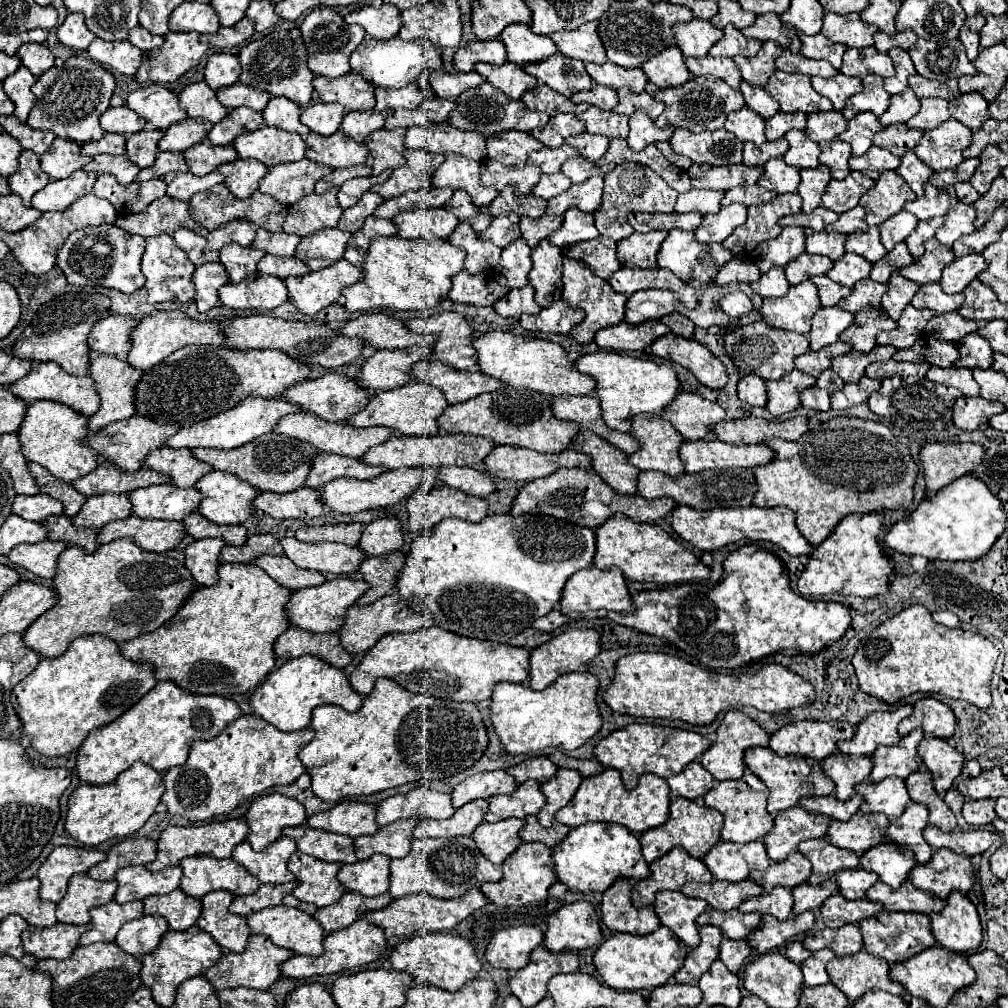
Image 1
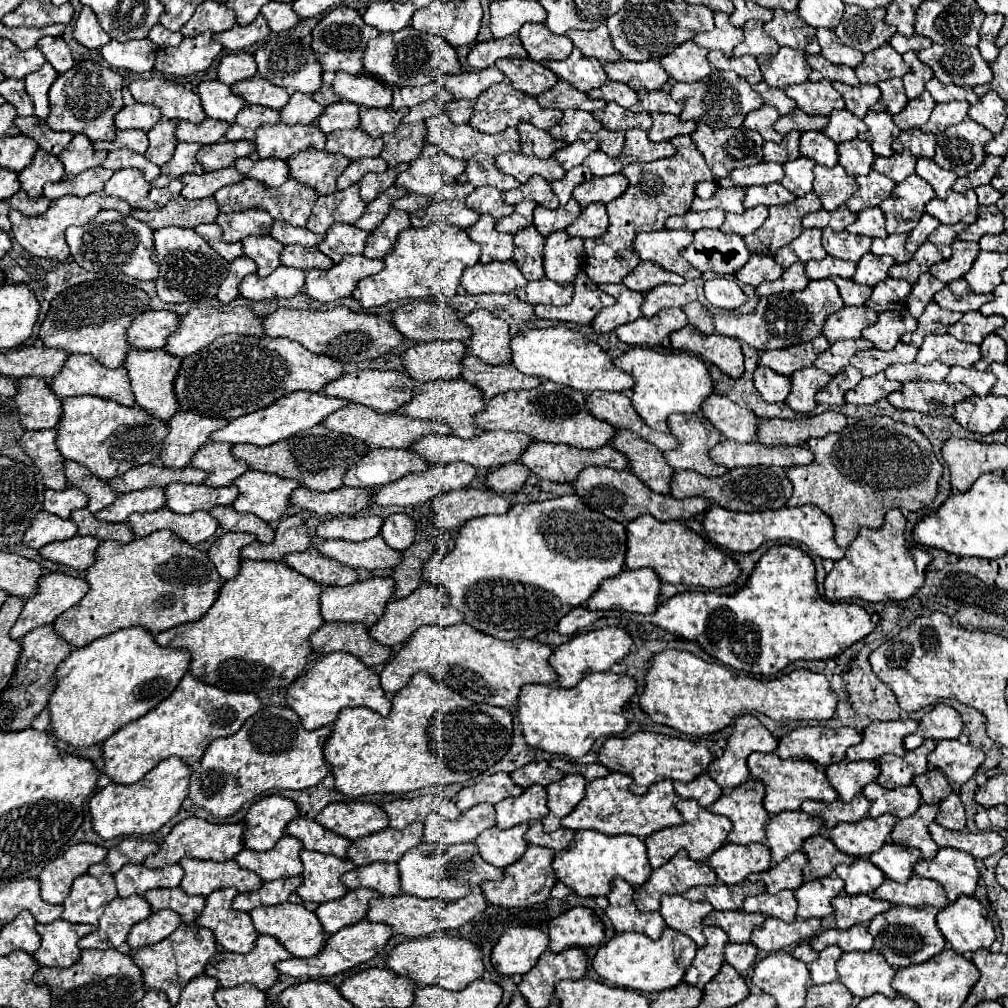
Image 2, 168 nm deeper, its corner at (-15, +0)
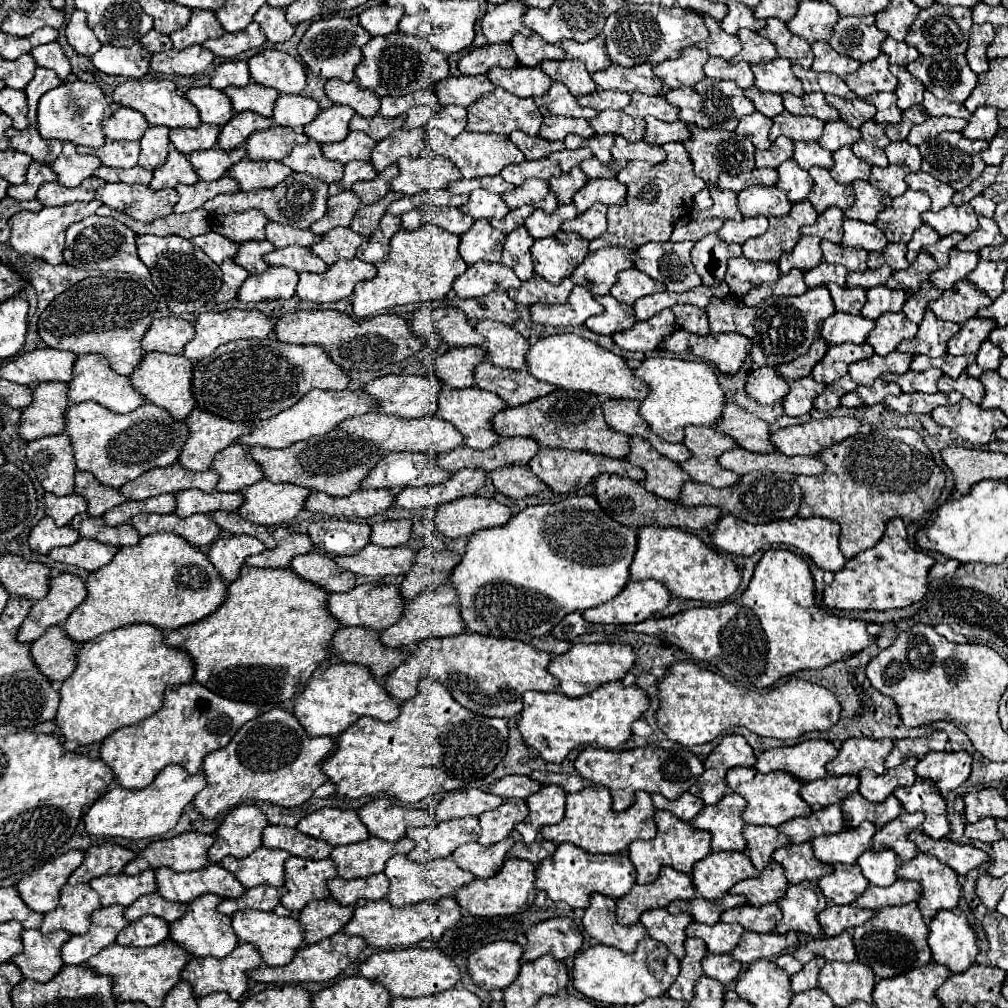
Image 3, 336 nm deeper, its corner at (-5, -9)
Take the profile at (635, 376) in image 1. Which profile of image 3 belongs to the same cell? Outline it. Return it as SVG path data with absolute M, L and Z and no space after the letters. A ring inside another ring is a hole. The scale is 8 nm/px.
M651 357L641 361L641 365L633 369L633 375L649 387L649 395L639 401L639 417L653 433L669 443L681 443L687 425L713 425L723 411L723 391L705 361Z

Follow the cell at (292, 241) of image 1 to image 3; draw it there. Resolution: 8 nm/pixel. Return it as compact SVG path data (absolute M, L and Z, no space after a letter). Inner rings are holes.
M267 223L267 241L273 243L277 249L287 247L287 245L311 247L317 241L321 241L321 237L313 235L309 229L289 229L287 225Z

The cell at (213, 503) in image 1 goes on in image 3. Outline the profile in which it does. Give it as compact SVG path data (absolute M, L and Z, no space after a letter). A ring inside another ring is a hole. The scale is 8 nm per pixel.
M267 479L257 481L251 487L245 487L241 495L245 497L239 507L239 515L245 521L257 525L281 525L289 523L303 509L303 501L311 491L291 483L271 483Z

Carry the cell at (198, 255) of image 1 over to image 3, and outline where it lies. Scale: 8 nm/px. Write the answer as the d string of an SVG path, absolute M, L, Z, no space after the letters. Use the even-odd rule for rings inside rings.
M209 231L205 235L197 235L191 239L193 245L201 247L217 265L221 265L225 259L233 259L237 255L237 243L225 239L223 235Z

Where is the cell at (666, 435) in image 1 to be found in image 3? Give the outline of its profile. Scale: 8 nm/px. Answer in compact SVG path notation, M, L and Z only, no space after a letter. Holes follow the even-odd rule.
M685 427L685 437L683 445L691 451L691 457L681 463L681 469L699 483L707 483L711 487L729 487L733 485L739 475L723 469L717 463L717 457L731 449L737 447L731 437L725 433L713 429L713 427Z

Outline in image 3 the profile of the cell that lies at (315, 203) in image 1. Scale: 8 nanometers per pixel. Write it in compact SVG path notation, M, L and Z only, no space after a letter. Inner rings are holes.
M341 191L339 195L329 197L327 213L323 215L323 219L313 223L311 231L315 235L325 235L335 227L349 227L357 209L359 209L359 197L353 191Z

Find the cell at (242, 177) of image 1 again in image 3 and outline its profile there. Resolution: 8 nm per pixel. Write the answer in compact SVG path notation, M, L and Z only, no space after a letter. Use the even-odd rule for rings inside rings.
M241 159L227 171L227 175L235 179L243 191L253 191L261 187L277 187L291 175L291 169L275 161L265 163L265 161Z

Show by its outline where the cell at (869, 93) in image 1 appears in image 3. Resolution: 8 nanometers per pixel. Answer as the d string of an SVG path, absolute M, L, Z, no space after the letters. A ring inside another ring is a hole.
M873 93L867 97L867 101L877 107L877 113L873 117L875 123L899 123L901 121L901 109L897 107L895 93Z

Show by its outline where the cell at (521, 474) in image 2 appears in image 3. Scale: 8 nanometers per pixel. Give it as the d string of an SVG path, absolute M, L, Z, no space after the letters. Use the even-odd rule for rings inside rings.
M503 467L491 473L491 481L499 493L511 499L523 499L545 489L545 485L529 471L529 467Z

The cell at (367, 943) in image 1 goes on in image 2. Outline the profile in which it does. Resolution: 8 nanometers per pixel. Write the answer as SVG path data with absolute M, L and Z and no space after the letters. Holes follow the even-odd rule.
M361 920L353 926L347 926L335 934L331 934L325 940L325 946L321 948L321 952L313 958L289 958L277 964L277 970L281 974L289 974L295 978L319 978L319 976L335 976L339 972L345 972L349 968L355 968L367 960L371 960L383 946L385 942L391 938L391 928L387 924L375 924L369 920Z

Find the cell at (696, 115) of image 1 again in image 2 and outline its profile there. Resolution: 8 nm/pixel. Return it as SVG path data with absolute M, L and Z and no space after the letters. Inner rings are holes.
M713 70L707 78L699 82L675 82L671 86L671 96L675 100L683 100L685 108L681 112L681 120L703 120L711 128L739 128L745 120L745 116L751 110L757 110L763 106L763 98L747 84L747 80L739 78L735 72L723 72L723 70Z

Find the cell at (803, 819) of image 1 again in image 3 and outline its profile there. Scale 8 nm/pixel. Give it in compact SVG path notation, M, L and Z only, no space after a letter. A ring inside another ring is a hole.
M745 825L743 835L747 839L747 855L759 873L773 861L771 855L775 853L775 849L789 845L789 837L785 837L785 833L769 825Z

